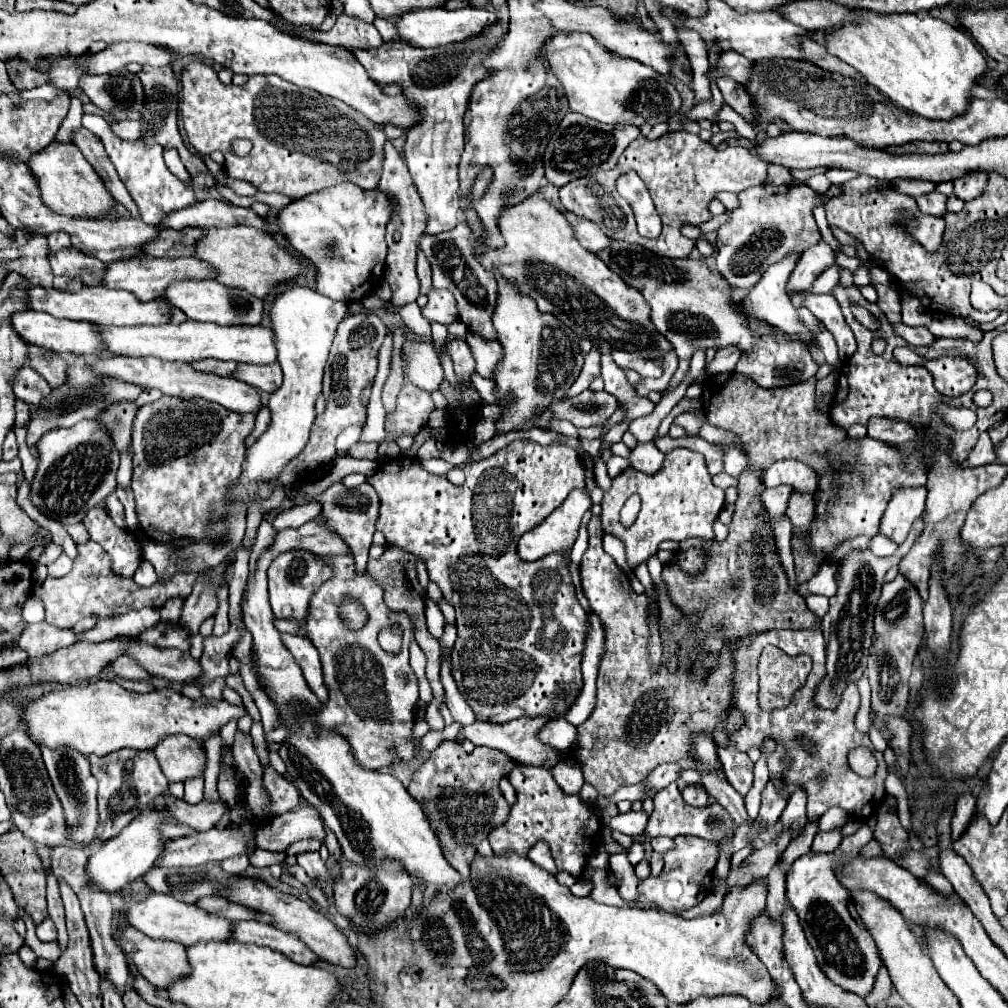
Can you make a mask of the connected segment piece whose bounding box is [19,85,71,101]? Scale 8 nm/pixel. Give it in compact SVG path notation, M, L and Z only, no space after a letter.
M43 85L43 87L37 87L37 89L31 89L31 91L19 91L19 95L23 99L43 99L43 101L53 101L55 97L59 95L69 95L69 91L63 91L63 89L57 89L57 87L51 87L51 85Z

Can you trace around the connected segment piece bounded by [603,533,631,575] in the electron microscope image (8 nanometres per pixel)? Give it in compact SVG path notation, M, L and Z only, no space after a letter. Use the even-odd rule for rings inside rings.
M605 533L605 537L603 537L603 549L615 559L615 563L617 563L627 575L631 575L631 567L629 567L627 559L625 559L625 545L623 545L623 541L621 541L619 537L615 537L615 535L611 535L611 533Z

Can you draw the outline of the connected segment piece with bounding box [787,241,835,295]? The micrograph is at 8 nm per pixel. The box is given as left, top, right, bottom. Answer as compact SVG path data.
M821 241L821 245L815 245L815 247L807 249L801 255L799 263L795 265L795 269L793 269L793 273L787 281L787 295L803 293L803 291L811 289L817 275L833 263L835 263L835 253L825 241Z

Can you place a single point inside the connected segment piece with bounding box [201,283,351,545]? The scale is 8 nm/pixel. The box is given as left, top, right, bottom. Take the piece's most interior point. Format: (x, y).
(304, 322)

